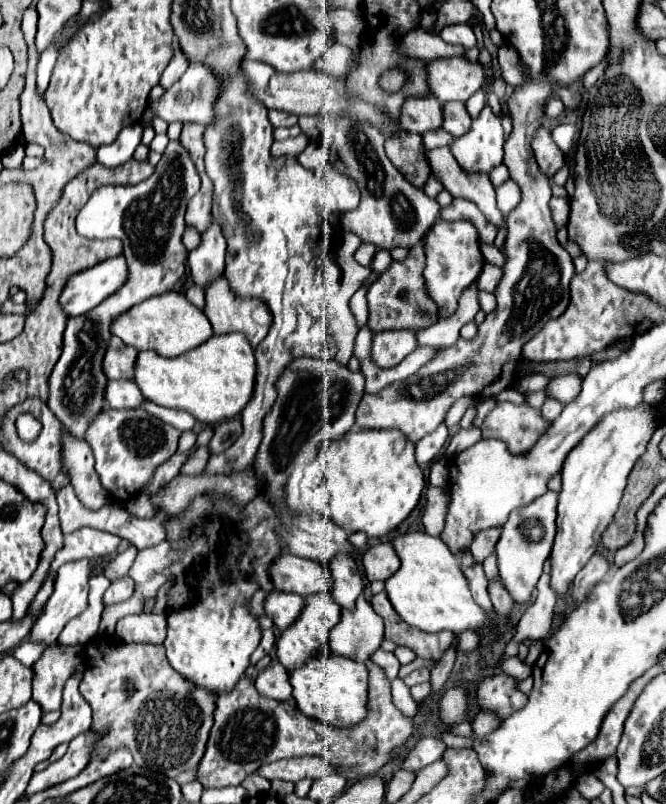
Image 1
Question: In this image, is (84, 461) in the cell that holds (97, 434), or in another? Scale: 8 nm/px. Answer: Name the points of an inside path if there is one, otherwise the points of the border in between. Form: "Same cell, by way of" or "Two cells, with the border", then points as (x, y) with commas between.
Two cells, with the border (85, 441), (92, 448), (95, 457), (95, 468), (100, 476), (100, 481), (114, 501)

